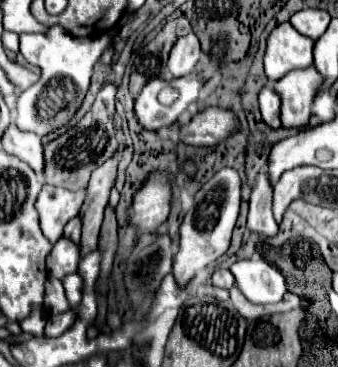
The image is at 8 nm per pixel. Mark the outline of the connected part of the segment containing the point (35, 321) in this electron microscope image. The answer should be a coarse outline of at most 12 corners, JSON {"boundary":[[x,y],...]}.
{"boundary":[[40,308],[28,320],[20,322],[22,330],[44,338],[46,316]]}

